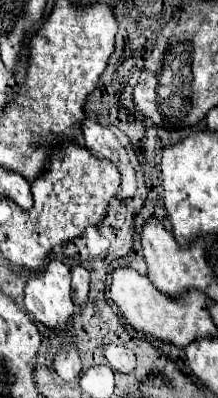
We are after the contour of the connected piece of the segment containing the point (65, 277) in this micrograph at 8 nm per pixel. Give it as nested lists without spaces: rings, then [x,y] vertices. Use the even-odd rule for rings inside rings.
[[[50,261],[46,269],[28,277],[24,303],[48,329],[64,329],[76,307],[70,297],[70,269],[60,261]]]

